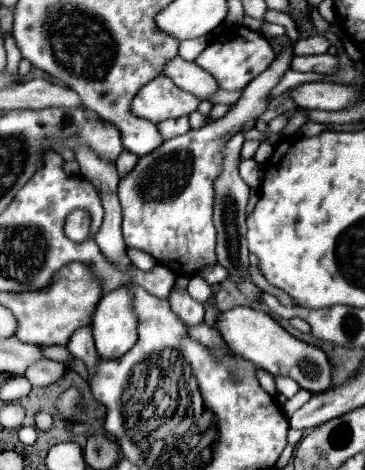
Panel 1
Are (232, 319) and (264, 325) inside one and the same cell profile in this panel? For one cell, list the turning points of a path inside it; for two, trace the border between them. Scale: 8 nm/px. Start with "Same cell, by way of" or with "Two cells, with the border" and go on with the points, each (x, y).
Same cell, by way of (261, 331)

